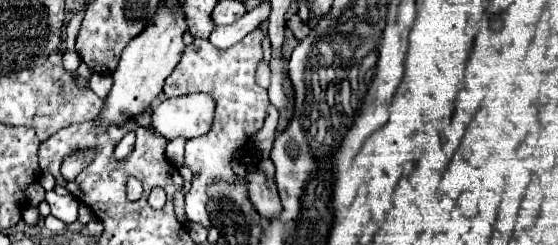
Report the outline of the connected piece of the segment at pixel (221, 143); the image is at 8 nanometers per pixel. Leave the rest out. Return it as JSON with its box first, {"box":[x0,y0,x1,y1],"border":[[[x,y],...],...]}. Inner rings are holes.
{"box":[164,29,270,227],"border":[[[260,29],[248,33],[242,41],[234,43],[228,49],[216,49],[210,41],[194,39],[194,43],[186,47],[172,75],[166,79],[164,93],[168,97],[204,91],[216,99],[216,119],[214,119],[212,131],[202,137],[186,141],[184,165],[188,165],[194,171],[192,187],[186,193],[186,205],[184,205],[186,221],[194,221],[204,227],[210,227],[210,219],[206,213],[208,183],[236,177],[230,167],[234,153],[238,153],[248,143],[248,139],[252,139],[264,125],[266,107],[270,101],[268,101],[266,89],[262,89],[254,81],[256,67],[262,59],[262,41],[264,41],[264,33]]]}

